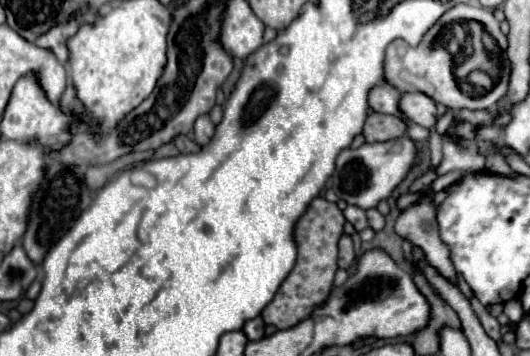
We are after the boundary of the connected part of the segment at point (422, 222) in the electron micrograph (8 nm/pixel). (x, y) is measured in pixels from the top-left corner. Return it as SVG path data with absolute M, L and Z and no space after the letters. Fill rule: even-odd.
M426 186L422 198L398 216L396 234L408 240L414 248L422 248L426 264L430 264L430 268L438 268L438 274L446 276L450 284L458 284L456 270L450 260L450 248L440 238L436 214L438 206L434 204L434 192Z

